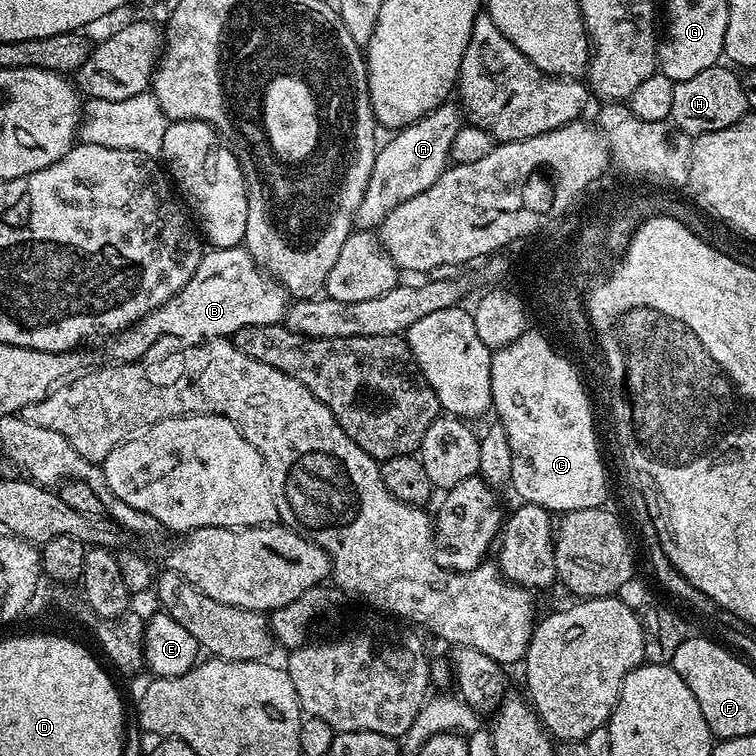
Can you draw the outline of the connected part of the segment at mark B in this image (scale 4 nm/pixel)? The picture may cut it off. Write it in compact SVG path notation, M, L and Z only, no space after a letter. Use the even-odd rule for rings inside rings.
M212 248L201 255L198 270L174 298L107 341L112 355L109 357L115 363L125 364L142 358L159 340L202 344L205 340L232 338L246 326L281 323L289 304L284 289L252 261L247 248Z

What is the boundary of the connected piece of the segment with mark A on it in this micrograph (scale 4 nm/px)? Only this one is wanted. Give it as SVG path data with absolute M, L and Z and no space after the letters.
M446 102L418 122L407 124L405 128L389 135L392 137L379 145L374 158L374 170L370 170L366 194L356 211L355 227L360 230L379 229L386 214L390 214L394 206L414 198L414 194L422 194L422 190L430 190L430 186L434 186L445 168L449 167L450 146L461 127L461 109L455 103Z

